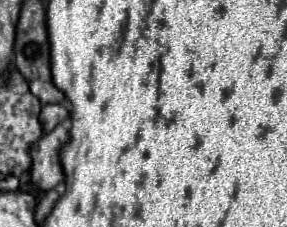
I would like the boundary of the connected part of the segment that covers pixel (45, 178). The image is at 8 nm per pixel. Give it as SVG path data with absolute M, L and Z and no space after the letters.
M58 125L54 131L46 133L30 151L32 155L32 183L44 191L54 189L56 185L66 181L60 149L70 141L70 133L66 127Z

